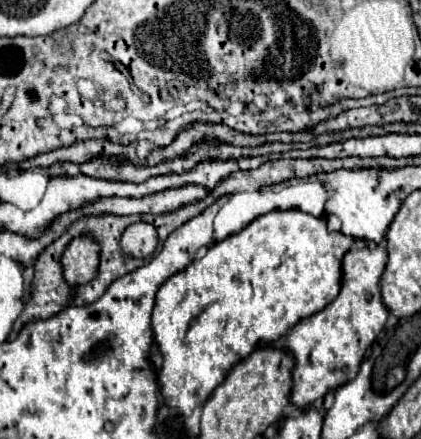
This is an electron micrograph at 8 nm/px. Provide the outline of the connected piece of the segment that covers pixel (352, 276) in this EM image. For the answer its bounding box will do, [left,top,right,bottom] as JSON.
[283,245,389,409]

